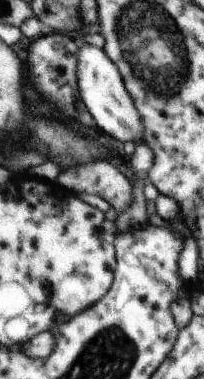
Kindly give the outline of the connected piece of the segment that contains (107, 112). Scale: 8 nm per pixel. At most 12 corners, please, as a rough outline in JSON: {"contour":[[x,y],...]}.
{"contour":[[81,43],[78,99],[97,129],[142,143],[142,118],[118,68]]}

